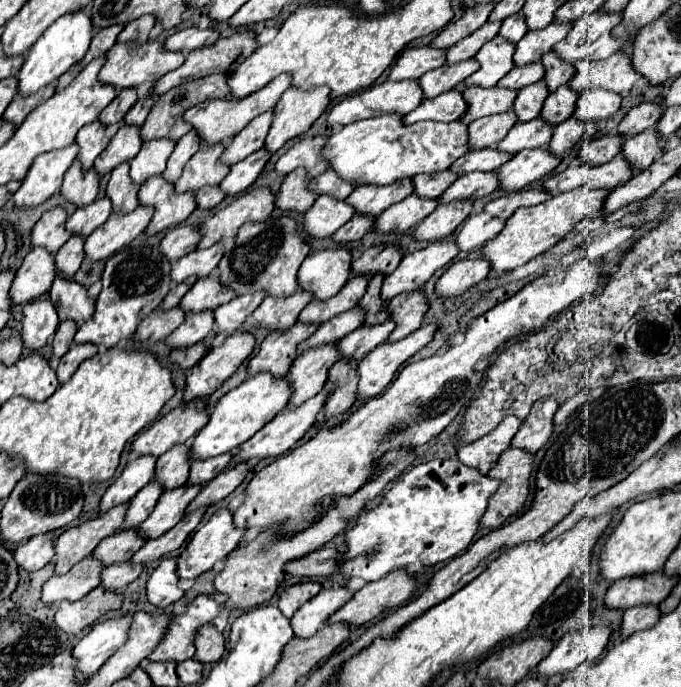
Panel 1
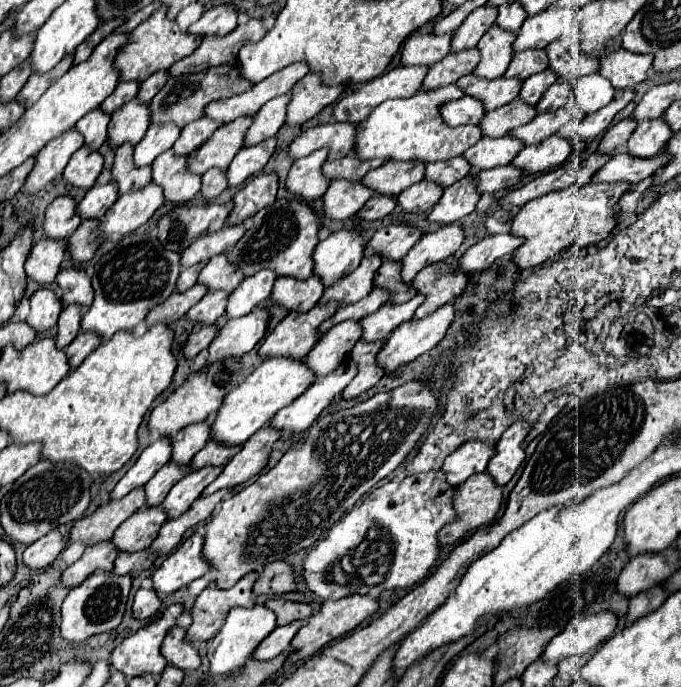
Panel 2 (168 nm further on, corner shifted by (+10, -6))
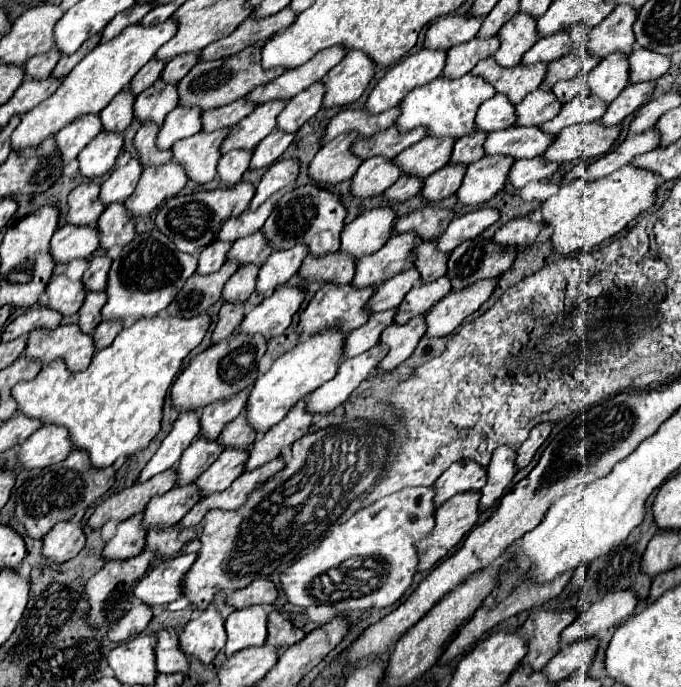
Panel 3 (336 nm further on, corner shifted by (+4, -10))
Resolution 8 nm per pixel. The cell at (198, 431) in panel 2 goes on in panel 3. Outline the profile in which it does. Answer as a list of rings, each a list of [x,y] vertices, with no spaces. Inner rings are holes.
[[[247,388],[247,392],[241,392],[239,396],[231,396],[231,400],[219,400],[219,404],[203,408],[201,434],[209,438],[219,438],[219,432],[225,428],[225,424],[243,412],[243,404],[247,404],[249,392],[251,388]]]

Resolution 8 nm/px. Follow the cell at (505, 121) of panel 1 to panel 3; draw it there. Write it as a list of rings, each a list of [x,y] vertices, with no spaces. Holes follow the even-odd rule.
[[[535,90],[527,94],[517,106],[517,122],[515,126],[541,126],[543,122],[555,118],[561,110],[561,102],[551,90]]]

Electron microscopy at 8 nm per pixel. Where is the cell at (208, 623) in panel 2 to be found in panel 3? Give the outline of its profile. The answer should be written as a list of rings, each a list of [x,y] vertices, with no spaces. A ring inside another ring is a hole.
[[[217,594],[211,604],[179,634],[179,648],[185,654],[195,656],[201,664],[213,662],[213,658],[225,648],[227,636],[223,624],[231,612],[233,608],[225,604],[225,596]]]

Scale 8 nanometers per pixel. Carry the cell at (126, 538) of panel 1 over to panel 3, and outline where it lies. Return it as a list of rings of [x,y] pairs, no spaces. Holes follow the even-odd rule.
[[[193,482],[187,486],[175,486],[163,496],[153,496],[145,508],[143,524],[147,528],[173,526],[195,506],[195,502],[199,502],[199,498],[199,486]]]

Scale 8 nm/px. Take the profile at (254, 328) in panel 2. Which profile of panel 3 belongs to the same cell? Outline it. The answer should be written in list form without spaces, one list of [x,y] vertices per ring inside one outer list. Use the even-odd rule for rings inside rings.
[[[277,288],[271,296],[267,296],[255,310],[251,310],[243,324],[239,326],[239,332],[243,334],[263,334],[265,338],[281,336],[289,324],[295,312],[301,308],[305,300],[305,292],[301,288]]]

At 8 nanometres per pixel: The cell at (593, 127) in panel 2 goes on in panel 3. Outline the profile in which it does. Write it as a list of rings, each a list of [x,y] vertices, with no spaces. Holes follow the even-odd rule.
[[[647,80],[647,82],[639,82],[639,84],[627,84],[627,88],[609,104],[609,110],[605,112],[601,122],[607,126],[619,124],[625,116],[633,114],[637,108],[647,104],[653,96],[653,90],[655,90],[655,80],[651,80],[651,82]]]

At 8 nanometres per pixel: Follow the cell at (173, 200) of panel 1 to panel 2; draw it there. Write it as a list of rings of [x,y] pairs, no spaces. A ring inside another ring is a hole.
[[[171,150],[163,152],[151,164],[153,168],[153,184],[163,188],[165,202],[183,204],[197,196],[201,188],[201,176],[185,170],[185,158],[173,156]]]

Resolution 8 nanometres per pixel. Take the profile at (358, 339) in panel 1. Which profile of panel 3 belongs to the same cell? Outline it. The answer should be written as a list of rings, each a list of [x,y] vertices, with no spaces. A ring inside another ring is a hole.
[[[443,276],[435,282],[415,284],[415,288],[411,288],[411,292],[401,302],[399,312],[395,316],[395,324],[407,324],[413,316],[429,312],[431,306],[435,306],[449,292],[451,292],[451,282],[447,276]]]

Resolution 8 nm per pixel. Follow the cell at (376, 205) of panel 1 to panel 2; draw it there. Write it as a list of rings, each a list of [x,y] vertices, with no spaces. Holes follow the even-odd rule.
[[[387,162],[373,172],[367,172],[361,184],[371,188],[375,194],[397,198],[405,188],[417,184],[423,174],[425,166],[419,162]]]

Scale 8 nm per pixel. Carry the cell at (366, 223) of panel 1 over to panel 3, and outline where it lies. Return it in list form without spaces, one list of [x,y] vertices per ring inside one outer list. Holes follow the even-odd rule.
[[[401,174],[399,180],[391,188],[387,188],[385,198],[389,202],[403,202],[403,200],[407,200],[411,196],[417,196],[421,192],[421,188],[423,188],[423,180],[421,178],[409,176],[409,174]]]

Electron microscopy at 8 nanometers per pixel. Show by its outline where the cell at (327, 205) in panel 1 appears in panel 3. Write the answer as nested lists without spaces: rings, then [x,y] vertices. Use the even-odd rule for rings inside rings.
[[[373,156],[365,160],[353,176],[353,194],[357,198],[371,198],[383,194],[397,178],[401,176],[401,168],[395,160],[383,160],[383,156]]]

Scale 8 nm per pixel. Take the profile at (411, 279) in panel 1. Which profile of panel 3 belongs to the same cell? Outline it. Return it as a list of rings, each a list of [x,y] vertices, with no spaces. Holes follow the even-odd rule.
[[[489,206],[475,208],[467,214],[463,214],[463,216],[455,218],[449,224],[449,228],[437,238],[437,246],[439,246],[439,250],[453,252],[461,242],[479,236],[485,228],[489,228],[497,220],[499,220],[499,210],[497,208],[489,208]]]

